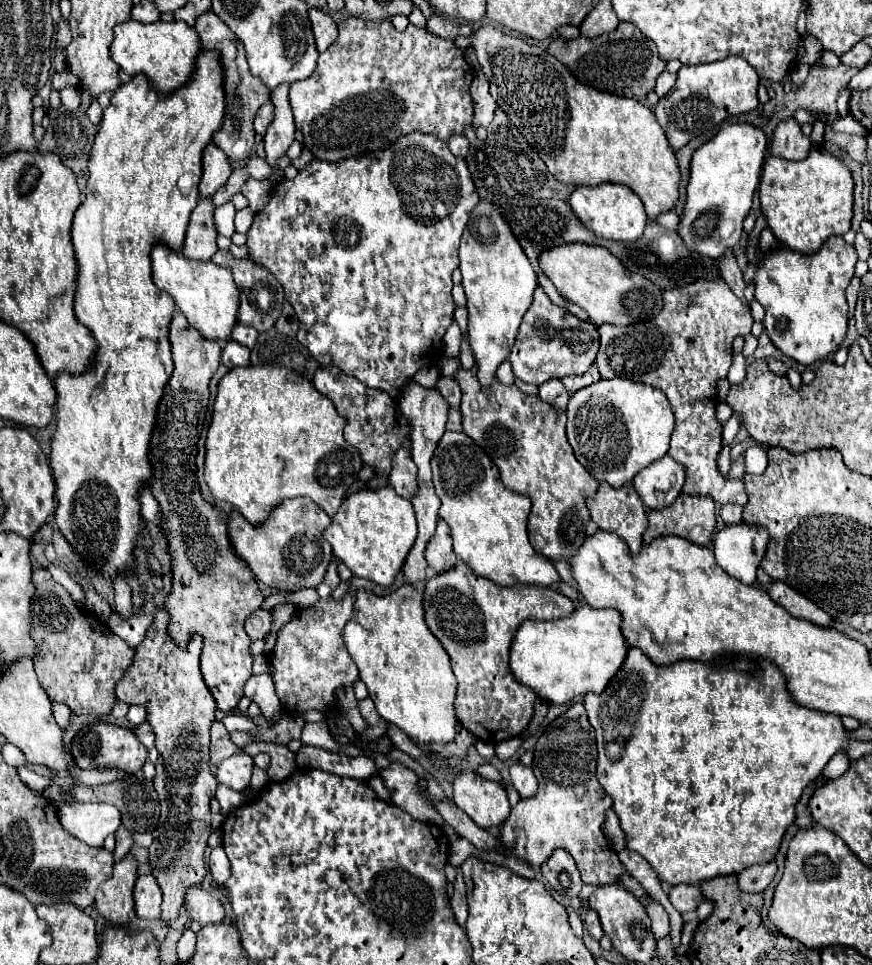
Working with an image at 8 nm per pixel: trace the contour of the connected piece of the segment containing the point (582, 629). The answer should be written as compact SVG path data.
M583 605L565 619L521 623L511 645L511 671L519 683L531 687L541 699L553 705L563 705L581 701L587 693L601 695L601 691L605 691L605 687L609 685L609 679L613 679L613 675L621 671L621 663L625 663L627 651L629 645L621 635L621 615L615 609L593 609L589 605Z

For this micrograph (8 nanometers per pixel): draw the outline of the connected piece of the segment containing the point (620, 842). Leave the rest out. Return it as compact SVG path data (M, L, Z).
M613 809L607 811L605 835L607 835L607 839L613 843L613 849L615 849L617 853L625 849L625 835L623 835L623 831L621 831L621 827L619 827L619 819L617 819L617 815L615 815Z

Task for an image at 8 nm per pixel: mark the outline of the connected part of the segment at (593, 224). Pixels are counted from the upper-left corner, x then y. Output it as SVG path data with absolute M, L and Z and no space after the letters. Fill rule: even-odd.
M603 183L597 187L577 187L569 197L571 211L577 215L577 219L593 231L593 235L601 239L611 241L633 241L643 235L643 229L647 225L647 215L643 209L641 199L623 185L615 183Z

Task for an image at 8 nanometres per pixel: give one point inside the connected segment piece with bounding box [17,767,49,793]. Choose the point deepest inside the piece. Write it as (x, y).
(35, 782)

